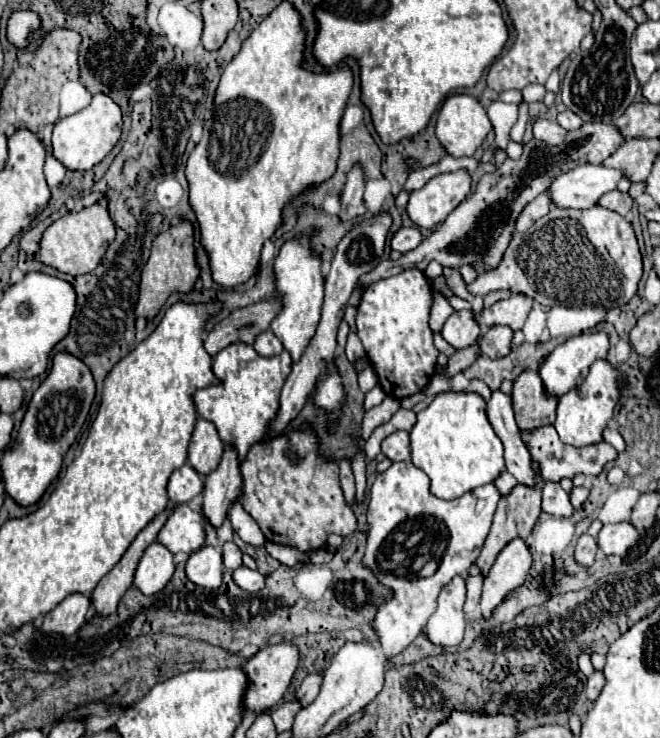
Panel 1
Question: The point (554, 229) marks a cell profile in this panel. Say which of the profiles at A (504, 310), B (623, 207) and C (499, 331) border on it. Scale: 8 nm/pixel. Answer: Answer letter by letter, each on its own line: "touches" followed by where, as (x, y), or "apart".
A: touches (525, 294)
B: touches (613, 210)
C: apart

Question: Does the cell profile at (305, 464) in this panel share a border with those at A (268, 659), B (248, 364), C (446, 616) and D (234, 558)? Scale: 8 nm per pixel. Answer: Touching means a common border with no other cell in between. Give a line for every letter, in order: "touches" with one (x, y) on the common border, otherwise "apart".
A: apart
B: touches (248, 452)
C: apart
D: apart

